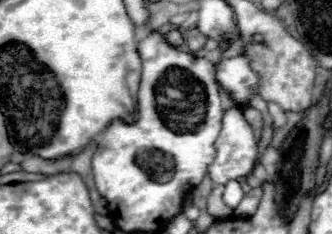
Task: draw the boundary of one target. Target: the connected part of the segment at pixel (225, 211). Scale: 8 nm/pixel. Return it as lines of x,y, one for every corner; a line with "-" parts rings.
214,186
212,194
208,196
208,212
210,212
214,218
232,216
232,208
228,208
228,206
222,202
222,192
224,192
224,186

